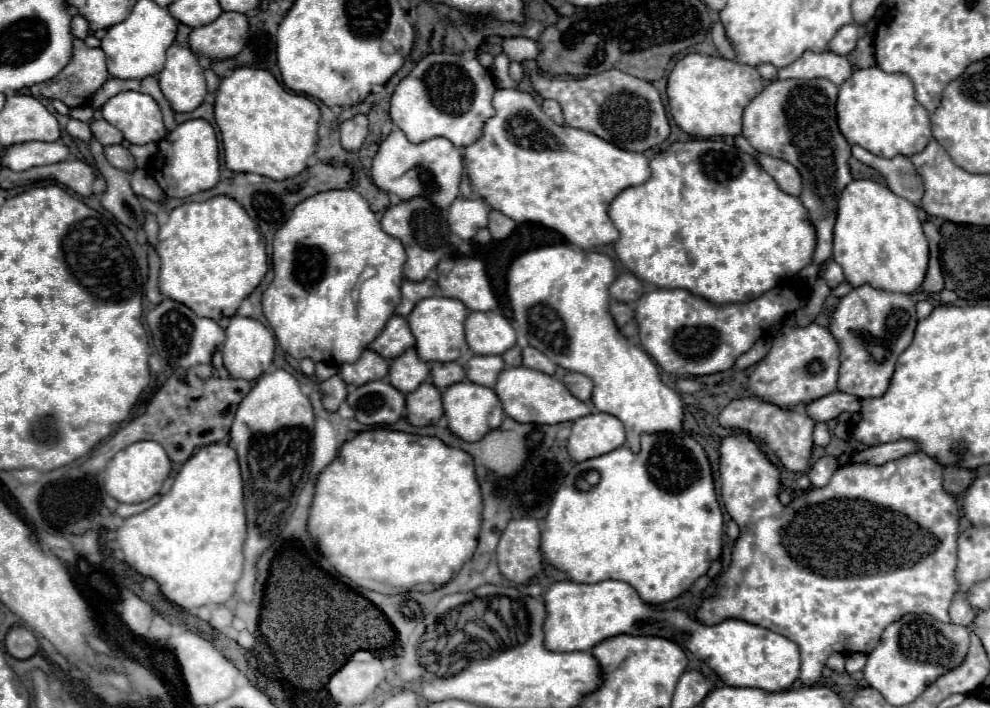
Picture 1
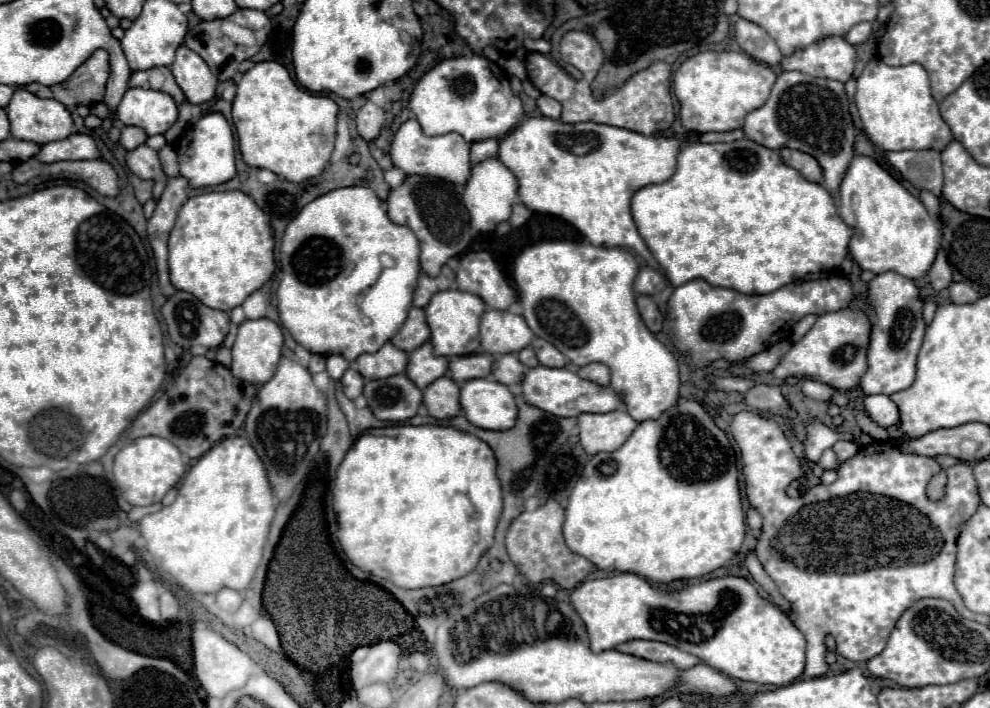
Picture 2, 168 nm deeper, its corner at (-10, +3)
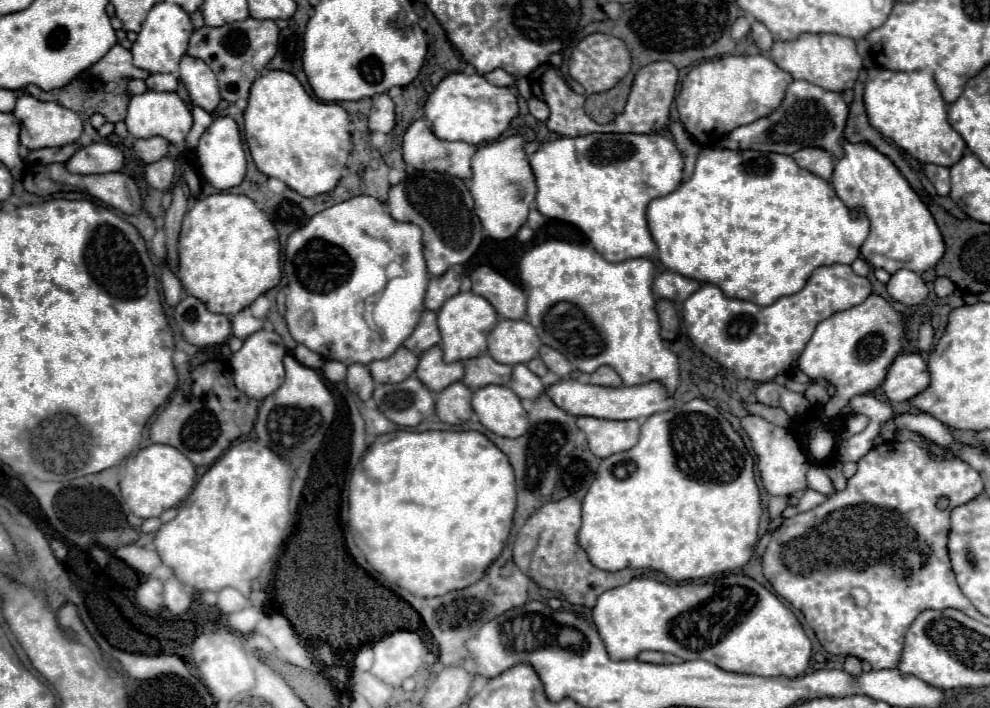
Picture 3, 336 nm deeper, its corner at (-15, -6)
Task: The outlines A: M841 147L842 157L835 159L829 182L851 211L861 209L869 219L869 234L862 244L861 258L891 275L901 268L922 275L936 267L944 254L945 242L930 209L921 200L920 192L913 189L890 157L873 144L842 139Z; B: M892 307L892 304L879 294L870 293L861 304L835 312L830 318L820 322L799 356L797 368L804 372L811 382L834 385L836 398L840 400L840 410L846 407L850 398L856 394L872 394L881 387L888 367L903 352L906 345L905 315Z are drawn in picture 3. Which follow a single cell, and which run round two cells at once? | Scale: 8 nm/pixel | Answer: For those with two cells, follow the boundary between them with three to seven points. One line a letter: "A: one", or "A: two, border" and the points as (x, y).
A: one
B: one

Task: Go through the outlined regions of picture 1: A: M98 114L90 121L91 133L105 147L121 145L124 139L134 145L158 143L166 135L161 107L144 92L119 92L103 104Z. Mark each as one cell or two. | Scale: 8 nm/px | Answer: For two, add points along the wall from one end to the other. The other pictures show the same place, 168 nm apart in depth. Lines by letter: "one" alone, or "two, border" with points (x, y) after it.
A: two, border (98, 115), (101, 115), (114, 125), (124, 138)

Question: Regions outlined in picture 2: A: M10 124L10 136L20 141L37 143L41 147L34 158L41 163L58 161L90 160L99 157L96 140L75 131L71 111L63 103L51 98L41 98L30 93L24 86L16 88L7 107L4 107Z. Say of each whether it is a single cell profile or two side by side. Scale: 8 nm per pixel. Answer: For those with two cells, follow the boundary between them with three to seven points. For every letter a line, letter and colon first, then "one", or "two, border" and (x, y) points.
A: two, border (75, 131), (64, 138), (50, 140), (40, 146)

